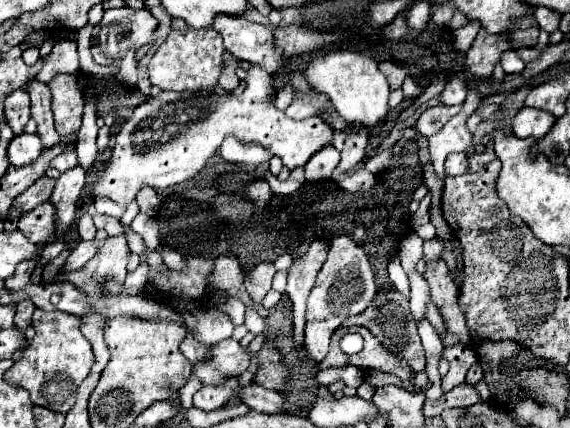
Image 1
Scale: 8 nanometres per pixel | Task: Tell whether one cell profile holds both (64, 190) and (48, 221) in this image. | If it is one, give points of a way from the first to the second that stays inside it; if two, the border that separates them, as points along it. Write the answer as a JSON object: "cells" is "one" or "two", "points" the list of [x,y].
{"cells":"two","points":[[50,200],[50,202],[57,208],[60,223],[59,235],[56,235],[54,237]]}

